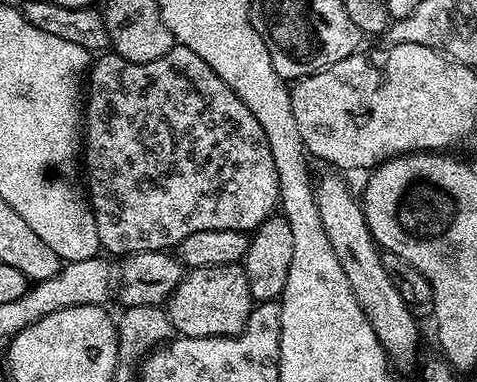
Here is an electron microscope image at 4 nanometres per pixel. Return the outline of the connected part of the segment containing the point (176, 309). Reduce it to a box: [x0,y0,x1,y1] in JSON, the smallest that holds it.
[167,264,255,338]

